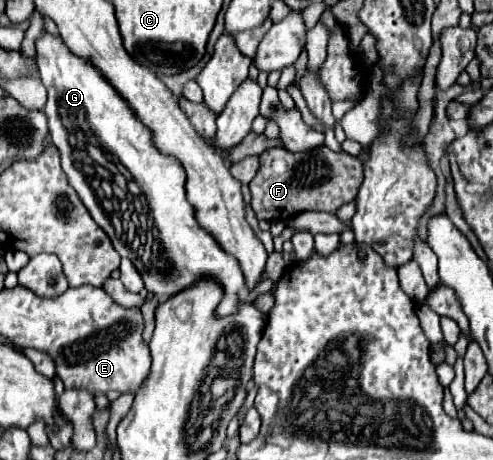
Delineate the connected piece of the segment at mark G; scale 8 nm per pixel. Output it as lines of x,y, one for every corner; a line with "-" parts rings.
45,32
45,38
37,40
37,66
47,88
47,104
43,112
49,122
51,140
61,152
61,166
69,176
69,184
77,190
93,220
111,238
113,248
121,258
133,262
143,278
145,290
159,298
171,298
181,290
191,288
201,278
211,278
223,288
223,300
215,310
215,318
235,314
241,304
241,290
245,288
241,266
235,256
221,250
219,242
197,224
195,208
185,198
185,172
181,170
181,164
175,158
163,156
153,146
149,130
139,124
127,102
111,90
97,68
71,54
59,36

